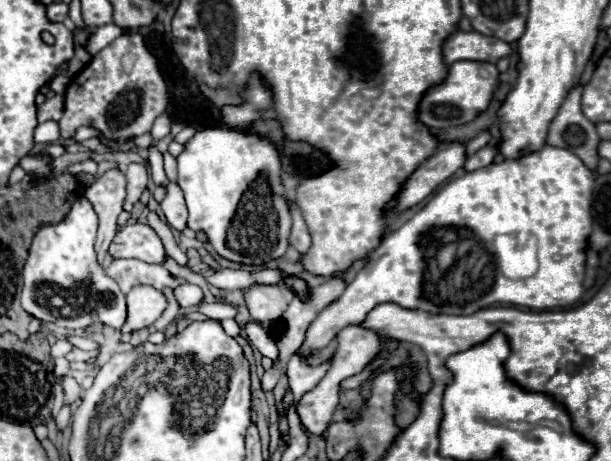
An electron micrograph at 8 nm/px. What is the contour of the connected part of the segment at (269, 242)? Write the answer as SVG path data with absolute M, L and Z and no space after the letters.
M252 76L248 88L244 90L246 104L222 108L224 128L206 128L196 132L196 136L186 144L186 150L178 156L178 186L184 192L188 206L188 228L204 232L208 242L218 252L218 256L246 266L260 266L274 258L284 256L288 248L288 234L292 218L286 206L286 192L280 182L280 158L276 148L258 136L246 134L248 126L258 120L260 108L270 108L272 92L260 84L258 76Z

